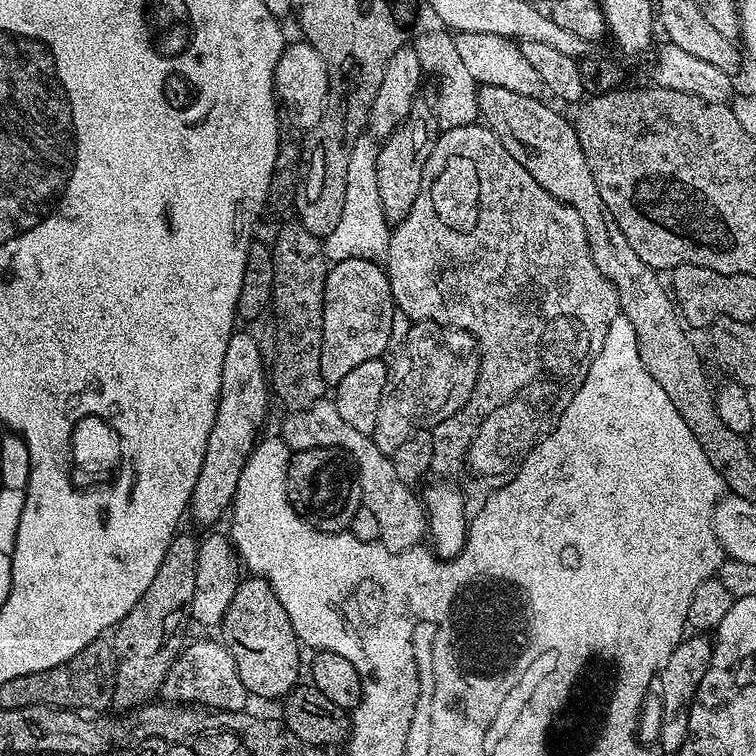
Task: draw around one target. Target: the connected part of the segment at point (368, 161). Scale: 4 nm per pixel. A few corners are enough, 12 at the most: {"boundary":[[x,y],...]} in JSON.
{"boundary":[[362,134],[346,166],[342,219],[323,237],[332,264],[388,251],[378,144]]}

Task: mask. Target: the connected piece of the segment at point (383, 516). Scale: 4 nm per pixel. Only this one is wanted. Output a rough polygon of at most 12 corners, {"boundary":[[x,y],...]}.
{"boundary":[[331,399],[285,415],[292,452],[347,454],[389,552],[426,536],[425,506],[391,455]]}

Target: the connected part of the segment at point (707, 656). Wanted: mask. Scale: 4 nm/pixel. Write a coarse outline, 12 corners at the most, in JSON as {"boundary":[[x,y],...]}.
{"boundary":[[681,639],[658,673],[658,747],[675,754],[713,641]]}

